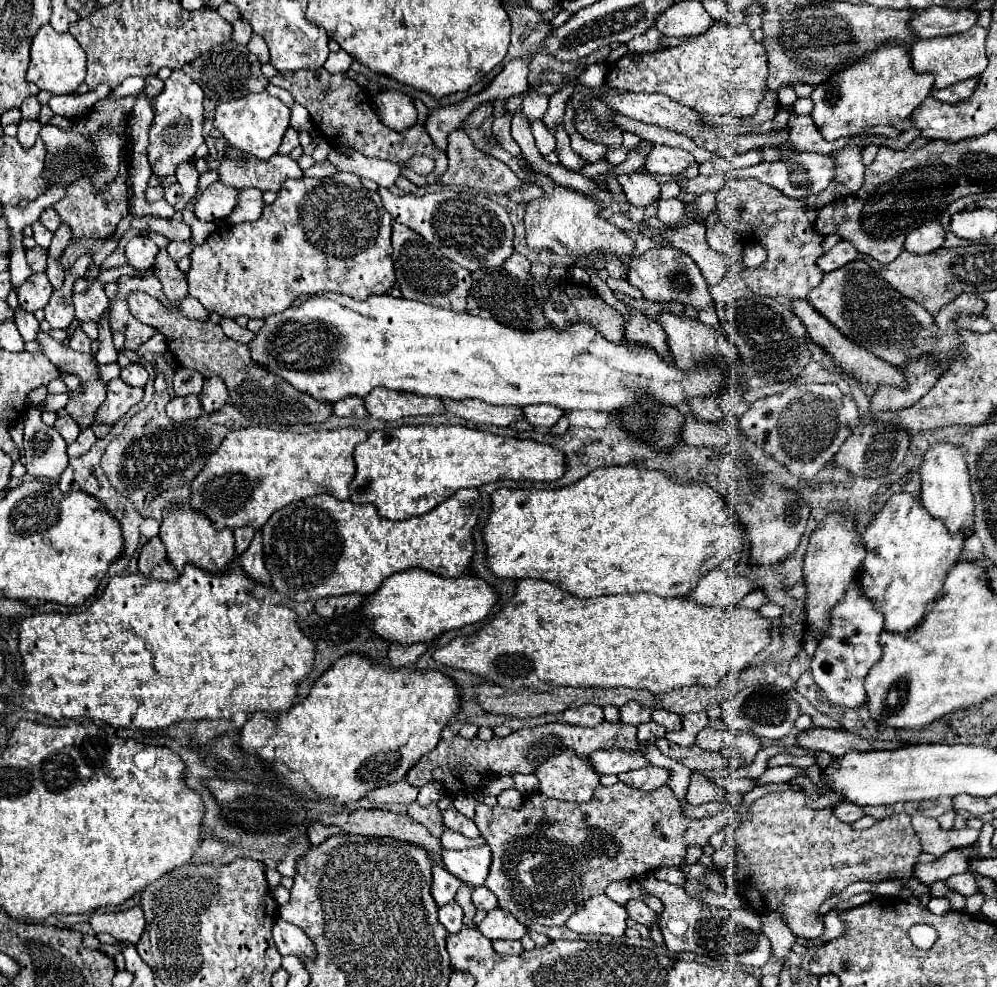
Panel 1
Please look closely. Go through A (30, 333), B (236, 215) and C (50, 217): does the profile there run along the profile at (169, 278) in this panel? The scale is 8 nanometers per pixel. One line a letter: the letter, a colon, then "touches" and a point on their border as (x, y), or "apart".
A: apart
B: apart
C: apart

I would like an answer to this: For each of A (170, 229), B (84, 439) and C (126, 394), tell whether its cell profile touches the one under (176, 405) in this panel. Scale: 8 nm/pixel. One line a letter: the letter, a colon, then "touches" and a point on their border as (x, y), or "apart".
A: apart
B: apart
C: apart

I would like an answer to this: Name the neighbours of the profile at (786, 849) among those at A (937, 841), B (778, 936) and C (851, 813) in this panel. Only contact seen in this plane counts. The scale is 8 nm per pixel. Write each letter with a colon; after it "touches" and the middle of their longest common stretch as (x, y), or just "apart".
A: touches (916, 834)
B: touches (783, 917)
C: touches (839, 818)

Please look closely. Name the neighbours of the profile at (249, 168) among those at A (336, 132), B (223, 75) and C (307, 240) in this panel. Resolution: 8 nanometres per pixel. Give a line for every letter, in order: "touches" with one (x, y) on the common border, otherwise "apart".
A: apart
B: apart
C: touches (289, 179)

